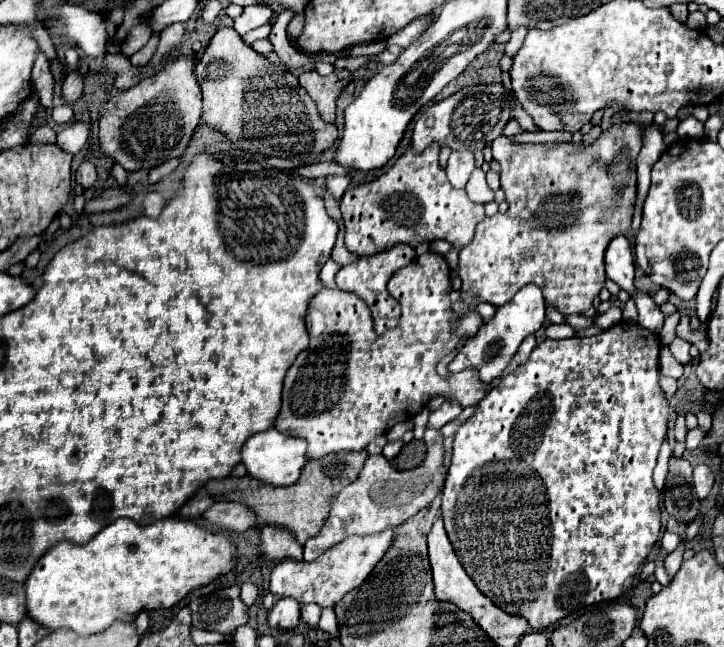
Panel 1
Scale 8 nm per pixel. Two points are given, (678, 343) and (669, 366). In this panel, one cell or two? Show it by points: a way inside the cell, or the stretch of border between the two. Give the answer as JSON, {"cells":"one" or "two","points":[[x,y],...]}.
{"cells":"two","points":[[668,346],[671,355],[673,355],[673,357],[675,357],[675,359],[677,359],[677,361],[679,361],[679,363],[682,363],[684,366]]}

